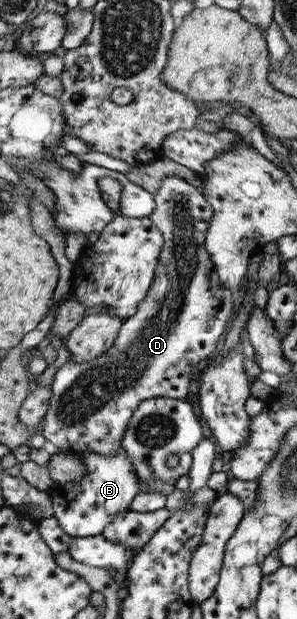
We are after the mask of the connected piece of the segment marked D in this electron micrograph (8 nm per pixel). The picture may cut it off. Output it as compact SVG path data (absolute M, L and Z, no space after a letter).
M169 175L161 181L154 198L157 206L150 218L163 232L166 242L151 290L148 291L147 298L139 304L136 314L124 320L123 328L111 350L90 362L68 361L55 373L51 381L52 395L43 420L42 432L52 450L77 458L85 451L96 451L104 456L115 455L140 403L152 398L186 397L192 385L190 377L196 375L194 367L210 357L210 353L214 353L216 343L224 333L226 321L229 321L228 317L232 313L232 291L219 284L219 274L206 248L206 235L214 215L211 203L207 202L199 188L176 175Z

